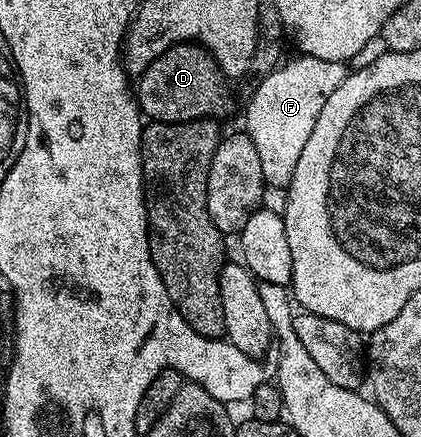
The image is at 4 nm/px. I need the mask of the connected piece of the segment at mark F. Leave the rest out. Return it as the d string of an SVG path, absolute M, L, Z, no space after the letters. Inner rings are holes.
M303 54L297 57L289 64L288 61L281 63L263 77L248 104L246 131L254 142L254 150L258 150L262 178L270 188L287 189L292 183L294 166L302 154L302 146L306 146L310 138L310 130L314 130L314 122L318 122L318 114L322 114L322 106L326 106L326 98L342 86L350 71L342 60L323 60Z

